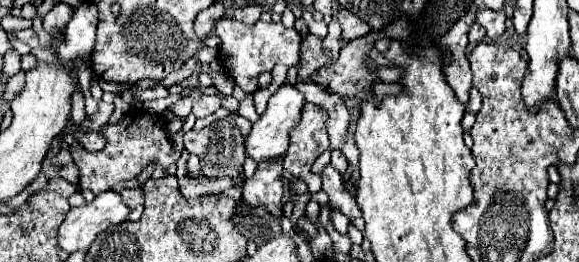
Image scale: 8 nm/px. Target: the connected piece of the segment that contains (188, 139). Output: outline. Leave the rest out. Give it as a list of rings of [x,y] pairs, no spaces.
[[[231,117],[219,119],[201,131],[189,131],[189,133],[185,133],[183,141],[185,141],[185,149],[189,153],[195,153],[201,159],[201,173],[205,173],[209,179],[227,175],[227,177],[235,179],[235,185],[241,181],[239,175],[243,173],[243,161],[247,155],[245,155],[245,147],[243,147],[243,137]]]

